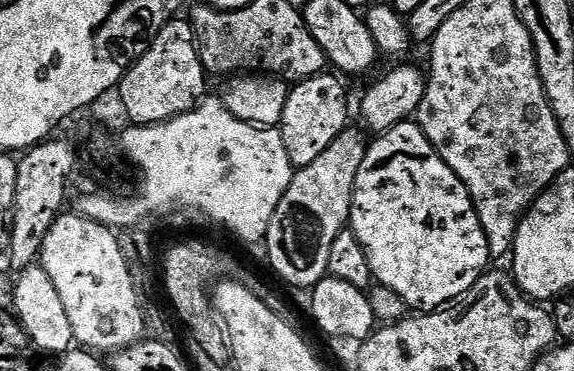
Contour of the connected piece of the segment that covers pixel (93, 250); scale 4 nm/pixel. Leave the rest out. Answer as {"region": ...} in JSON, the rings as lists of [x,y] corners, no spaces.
{"region":[[[73,215],[58,216],[48,230],[42,242],[40,266],[46,271],[48,278],[52,278],[52,286],[56,286],[60,302],[64,302],[64,314],[68,314],[68,322],[72,326],[75,341],[81,347],[95,353],[113,354],[118,349],[129,348],[143,339],[148,328],[147,317],[142,317],[143,301],[132,282],[132,274],[128,274],[124,254],[120,254],[117,235],[111,229],[97,224],[84,215]]]}

